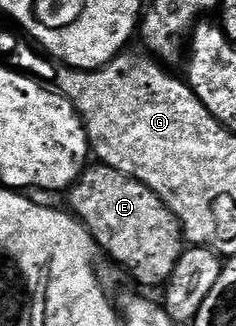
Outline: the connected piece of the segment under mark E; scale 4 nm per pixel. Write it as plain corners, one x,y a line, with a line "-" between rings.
91,164
73,183
69,197
71,197
70,213
86,226
91,237
95,239
96,247
102,253
104,250
121,269
128,270
143,286
158,286
159,288
169,281
171,273
184,252
185,239
177,216
173,216
173,212
159,199
157,192
125,176
125,172
117,172
117,168

